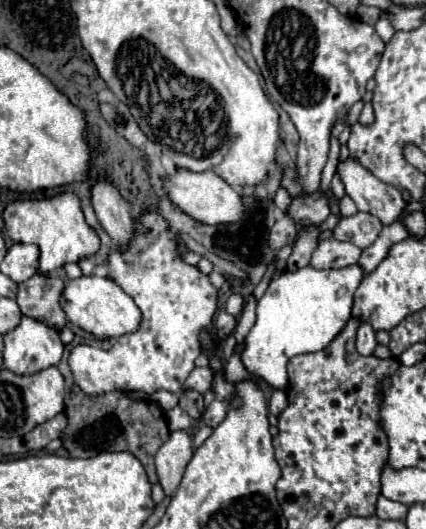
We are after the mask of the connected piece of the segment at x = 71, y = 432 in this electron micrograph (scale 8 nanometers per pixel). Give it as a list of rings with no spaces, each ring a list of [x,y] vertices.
[[[76,332],[76,336],[70,344],[66,345],[63,352],[62,362],[58,364],[64,380],[66,380],[66,418],[68,426],[64,428],[60,440],[64,448],[70,452],[70,456],[76,458],[90,458],[100,452],[132,452],[146,468],[150,480],[156,484],[156,470],[154,470],[154,454],[158,448],[168,440],[170,430],[166,424],[166,412],[152,400],[134,400],[124,390],[114,390],[100,396],[88,396],[84,394],[70,374],[66,357],[76,344],[90,344],[90,334]]]

